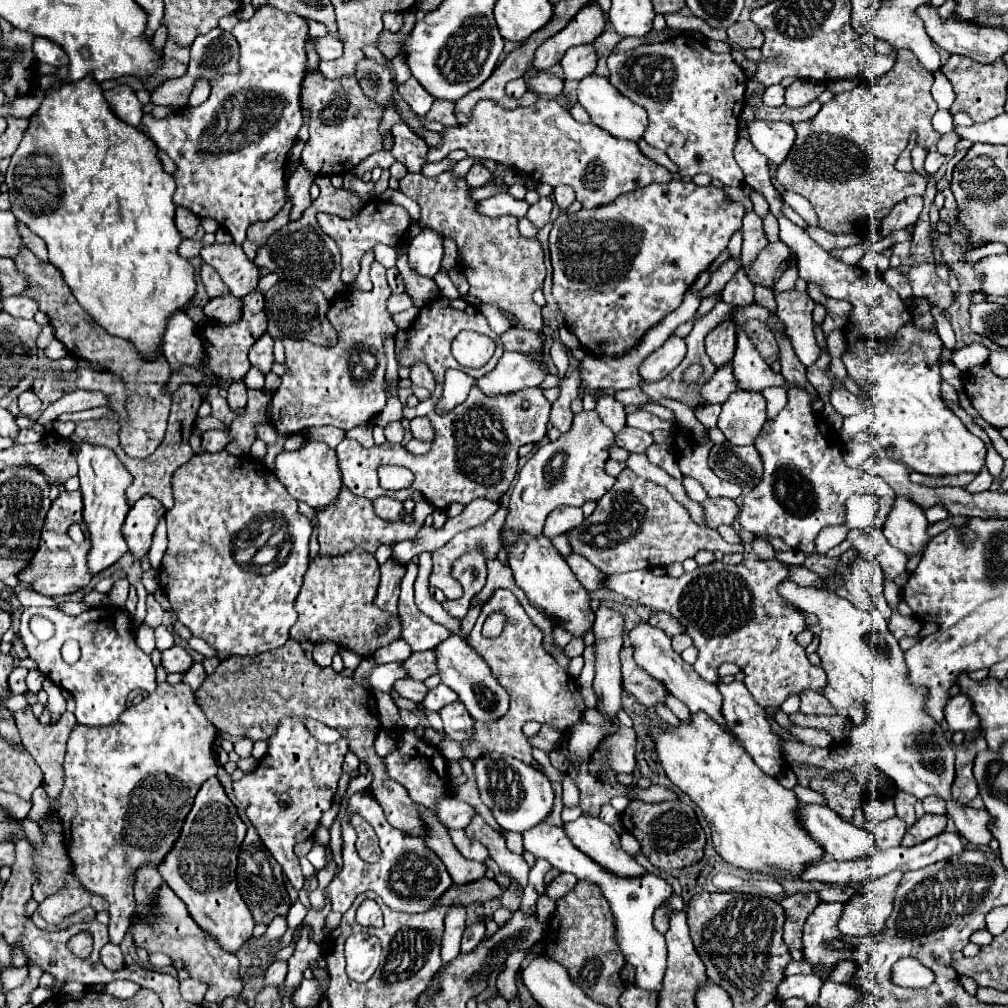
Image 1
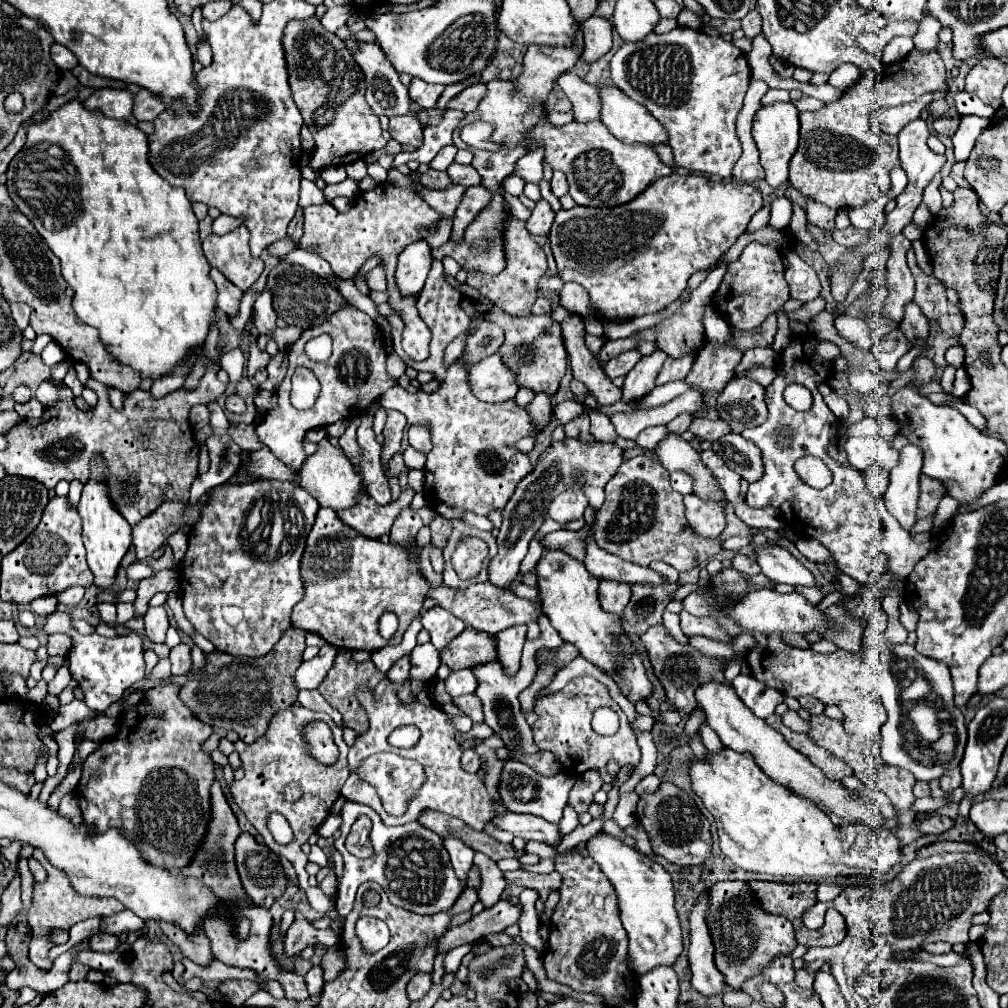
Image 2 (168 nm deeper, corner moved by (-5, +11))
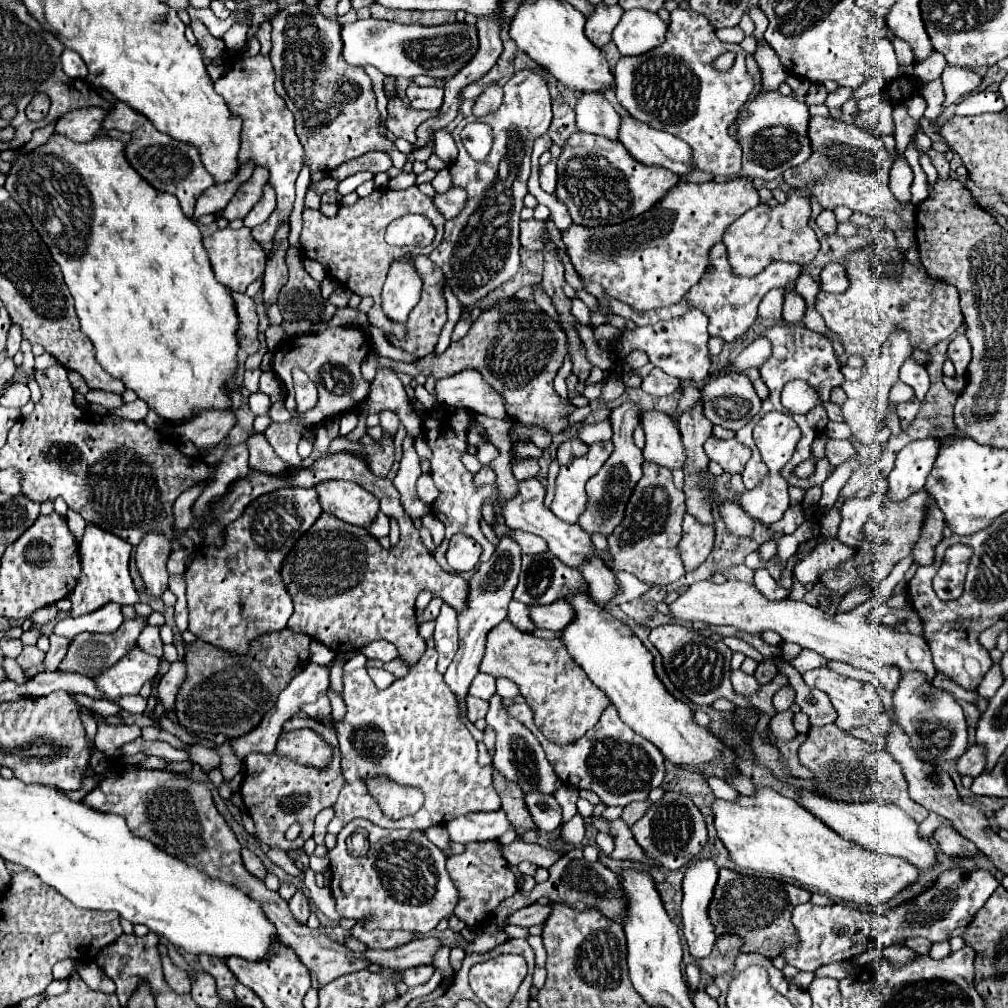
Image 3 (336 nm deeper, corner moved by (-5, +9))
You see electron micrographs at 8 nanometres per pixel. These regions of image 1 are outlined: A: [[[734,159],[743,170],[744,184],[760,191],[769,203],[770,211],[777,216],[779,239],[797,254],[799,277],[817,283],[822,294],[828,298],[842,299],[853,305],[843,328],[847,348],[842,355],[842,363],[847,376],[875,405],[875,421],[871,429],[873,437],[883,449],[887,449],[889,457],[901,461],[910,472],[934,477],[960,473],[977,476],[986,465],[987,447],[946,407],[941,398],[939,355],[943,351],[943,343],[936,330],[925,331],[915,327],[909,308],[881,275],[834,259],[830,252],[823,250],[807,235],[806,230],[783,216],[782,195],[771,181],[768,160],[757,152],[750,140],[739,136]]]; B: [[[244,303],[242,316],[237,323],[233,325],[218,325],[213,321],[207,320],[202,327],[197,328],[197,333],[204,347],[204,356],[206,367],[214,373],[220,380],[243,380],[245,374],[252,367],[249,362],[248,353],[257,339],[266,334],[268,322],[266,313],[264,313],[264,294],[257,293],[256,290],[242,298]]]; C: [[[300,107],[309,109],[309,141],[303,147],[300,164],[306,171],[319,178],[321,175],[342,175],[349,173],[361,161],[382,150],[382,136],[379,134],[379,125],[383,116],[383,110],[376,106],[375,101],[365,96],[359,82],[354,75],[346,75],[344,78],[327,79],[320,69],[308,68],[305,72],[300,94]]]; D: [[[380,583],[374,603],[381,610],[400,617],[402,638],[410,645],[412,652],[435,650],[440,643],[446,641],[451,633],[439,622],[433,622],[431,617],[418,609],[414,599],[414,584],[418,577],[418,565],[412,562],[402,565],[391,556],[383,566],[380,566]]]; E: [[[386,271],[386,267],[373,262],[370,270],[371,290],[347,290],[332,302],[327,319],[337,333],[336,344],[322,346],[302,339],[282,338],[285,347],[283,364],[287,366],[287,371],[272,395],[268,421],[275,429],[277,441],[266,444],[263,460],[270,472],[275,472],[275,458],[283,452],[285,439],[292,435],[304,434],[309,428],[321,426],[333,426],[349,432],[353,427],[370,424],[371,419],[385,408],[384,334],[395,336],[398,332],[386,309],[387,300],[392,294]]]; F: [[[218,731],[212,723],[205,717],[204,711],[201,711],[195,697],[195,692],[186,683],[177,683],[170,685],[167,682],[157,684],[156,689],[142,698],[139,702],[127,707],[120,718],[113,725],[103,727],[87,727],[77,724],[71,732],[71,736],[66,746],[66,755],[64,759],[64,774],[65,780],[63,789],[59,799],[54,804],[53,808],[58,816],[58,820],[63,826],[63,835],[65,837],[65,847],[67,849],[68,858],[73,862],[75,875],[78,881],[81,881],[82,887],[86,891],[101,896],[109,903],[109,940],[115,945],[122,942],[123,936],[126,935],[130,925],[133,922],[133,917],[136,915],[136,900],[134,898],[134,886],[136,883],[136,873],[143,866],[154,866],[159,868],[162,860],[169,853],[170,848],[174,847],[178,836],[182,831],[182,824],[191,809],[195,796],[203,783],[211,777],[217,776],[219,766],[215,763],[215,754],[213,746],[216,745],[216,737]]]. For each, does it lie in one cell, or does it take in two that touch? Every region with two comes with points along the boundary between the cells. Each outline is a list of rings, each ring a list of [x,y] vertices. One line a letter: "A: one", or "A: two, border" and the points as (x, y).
A: one
B: one
C: one
D: two, border (405, 565), (405, 572), (400, 581), (397, 599), (397, 614)
E: one
F: one

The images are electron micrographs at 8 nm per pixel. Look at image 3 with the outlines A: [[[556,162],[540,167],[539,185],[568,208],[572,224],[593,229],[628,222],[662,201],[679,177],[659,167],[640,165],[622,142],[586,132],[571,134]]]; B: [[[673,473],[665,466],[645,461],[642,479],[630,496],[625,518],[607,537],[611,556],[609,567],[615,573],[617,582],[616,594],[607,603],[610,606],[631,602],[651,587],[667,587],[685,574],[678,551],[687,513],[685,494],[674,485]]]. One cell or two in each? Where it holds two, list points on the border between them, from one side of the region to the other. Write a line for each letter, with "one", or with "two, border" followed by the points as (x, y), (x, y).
A: two, border (555, 162), (556, 181), (553, 193)
B: two, border (615, 573), (618, 570), (629, 572), (651, 586)

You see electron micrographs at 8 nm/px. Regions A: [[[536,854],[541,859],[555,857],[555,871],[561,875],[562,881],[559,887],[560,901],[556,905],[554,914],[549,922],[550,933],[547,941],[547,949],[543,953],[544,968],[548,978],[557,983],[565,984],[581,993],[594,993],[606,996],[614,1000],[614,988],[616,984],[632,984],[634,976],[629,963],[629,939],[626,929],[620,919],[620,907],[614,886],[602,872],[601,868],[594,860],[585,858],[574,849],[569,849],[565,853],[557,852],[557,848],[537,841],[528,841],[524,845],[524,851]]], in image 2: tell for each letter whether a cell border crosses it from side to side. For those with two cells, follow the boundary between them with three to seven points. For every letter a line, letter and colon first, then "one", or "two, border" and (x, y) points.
A: one

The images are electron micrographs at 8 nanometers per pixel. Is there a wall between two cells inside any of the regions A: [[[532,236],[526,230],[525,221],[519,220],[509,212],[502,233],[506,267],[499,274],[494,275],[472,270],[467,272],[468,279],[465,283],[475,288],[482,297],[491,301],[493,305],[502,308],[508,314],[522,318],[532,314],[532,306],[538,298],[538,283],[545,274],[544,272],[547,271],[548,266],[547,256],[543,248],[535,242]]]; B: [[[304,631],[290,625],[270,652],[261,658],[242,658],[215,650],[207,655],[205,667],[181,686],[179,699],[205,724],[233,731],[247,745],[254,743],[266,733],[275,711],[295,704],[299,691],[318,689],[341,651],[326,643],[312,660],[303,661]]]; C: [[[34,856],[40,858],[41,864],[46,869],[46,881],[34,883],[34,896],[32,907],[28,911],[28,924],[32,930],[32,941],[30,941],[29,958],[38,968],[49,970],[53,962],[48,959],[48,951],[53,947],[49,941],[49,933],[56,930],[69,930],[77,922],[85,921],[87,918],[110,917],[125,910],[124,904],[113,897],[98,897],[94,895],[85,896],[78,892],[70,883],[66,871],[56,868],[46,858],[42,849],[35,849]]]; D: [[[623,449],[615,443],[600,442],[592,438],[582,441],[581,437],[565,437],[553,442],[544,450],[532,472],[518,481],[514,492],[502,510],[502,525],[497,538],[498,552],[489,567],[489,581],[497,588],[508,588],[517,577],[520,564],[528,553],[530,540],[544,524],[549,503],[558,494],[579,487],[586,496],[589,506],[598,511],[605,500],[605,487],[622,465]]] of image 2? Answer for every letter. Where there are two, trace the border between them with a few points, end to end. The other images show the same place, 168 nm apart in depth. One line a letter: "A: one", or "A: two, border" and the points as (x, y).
A: one
B: two, border (303, 661), (294, 672), (293, 677), (294, 686), (298, 691)
C: one
D: one

